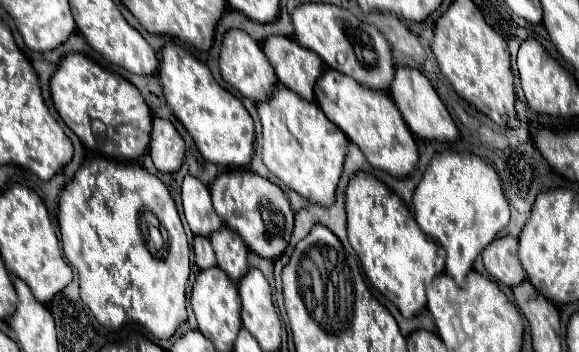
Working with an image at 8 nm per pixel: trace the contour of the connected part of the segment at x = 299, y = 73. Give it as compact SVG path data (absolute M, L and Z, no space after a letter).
M269 37L263 43L263 53L275 69L281 85L295 91L305 101L315 101L313 85L323 73L323 61L317 53L303 49L291 37Z

